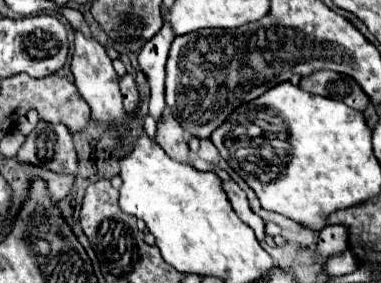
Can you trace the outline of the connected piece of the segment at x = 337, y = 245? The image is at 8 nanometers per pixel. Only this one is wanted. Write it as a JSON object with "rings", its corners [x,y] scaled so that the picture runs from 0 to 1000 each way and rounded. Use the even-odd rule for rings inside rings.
{"rings":[[[864,795],[853,816],[835,823],[835,862],[827,901],[837,915],[900,894],[911,880],[911,816],[895,795]]]}

